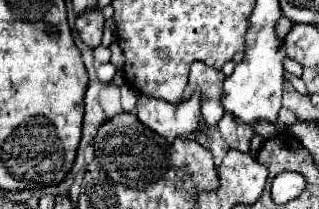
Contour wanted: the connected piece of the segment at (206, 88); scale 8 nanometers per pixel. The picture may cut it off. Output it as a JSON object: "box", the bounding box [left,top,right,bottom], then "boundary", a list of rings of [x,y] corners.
{"box":[189,63,225,127],"boundary":[[[193,63],[189,81],[197,85],[201,91],[201,117],[207,125],[215,127],[219,119],[223,117],[221,113],[221,85],[223,85],[225,75],[213,67],[207,67],[203,63]]]}

